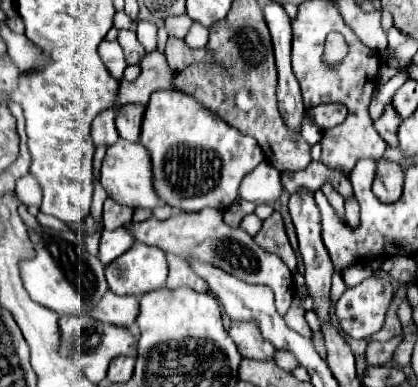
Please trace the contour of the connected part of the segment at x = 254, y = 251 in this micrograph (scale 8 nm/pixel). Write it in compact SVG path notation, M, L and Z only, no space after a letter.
M207 208L199 212L187 212L187 214L175 214L167 220L157 220L157 218L147 218L143 222L131 222L129 224L131 234L147 244L147 246L157 246L163 252L171 252L183 258L197 258L209 264L215 264L217 268L249 282L249 284L267 284L275 292L275 304L277 312L285 316L285 312L291 306L293 294L295 294L295 284L291 270L279 260L279 256L265 252L255 244L255 240L241 228L241 226L229 226L223 220L223 210L221 208Z

